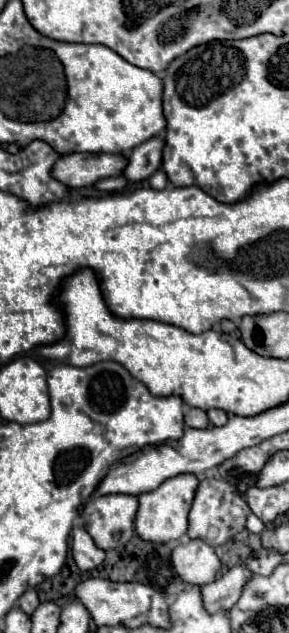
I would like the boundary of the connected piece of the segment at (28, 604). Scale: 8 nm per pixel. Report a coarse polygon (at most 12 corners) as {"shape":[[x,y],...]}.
{"shape":[[35,589],[19,597],[19,609],[27,615],[39,605]]}

